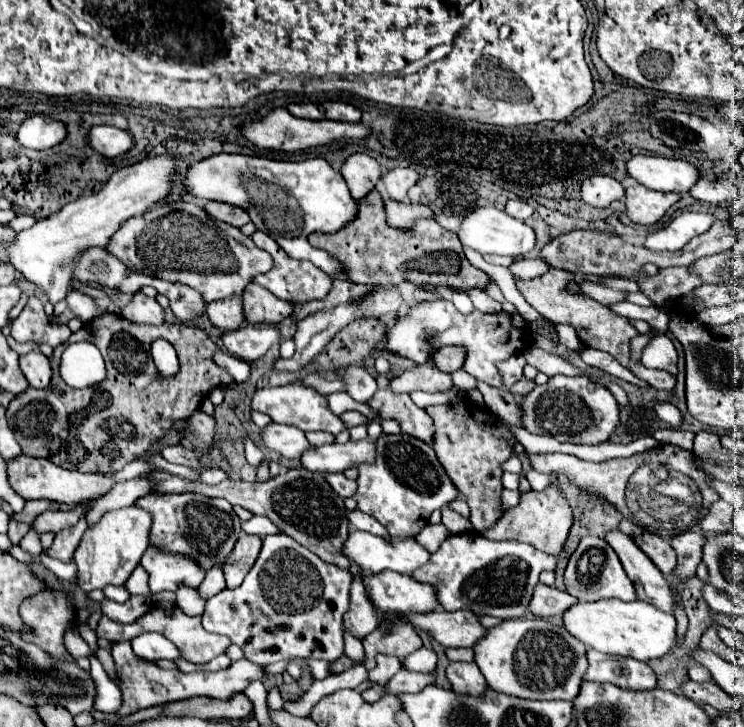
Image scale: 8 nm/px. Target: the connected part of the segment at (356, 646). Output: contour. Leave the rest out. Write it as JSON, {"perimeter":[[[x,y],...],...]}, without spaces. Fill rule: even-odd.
{"perimeter":[[[344,627],[344,643],[346,643],[346,655],[350,657],[350,659],[354,659],[354,661],[362,661],[362,643],[360,643],[360,639],[356,639],[346,627]]]}

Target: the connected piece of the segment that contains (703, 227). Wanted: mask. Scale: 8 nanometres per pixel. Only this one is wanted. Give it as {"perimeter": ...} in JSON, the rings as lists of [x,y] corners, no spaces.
{"perimeter":[[[682,213],[668,227],[658,229],[646,237],[646,247],[652,251],[678,251],[692,237],[706,233],[712,227],[714,217],[708,213]]]}

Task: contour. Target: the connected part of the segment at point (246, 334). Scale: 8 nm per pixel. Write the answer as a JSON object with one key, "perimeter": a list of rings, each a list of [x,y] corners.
{"perimeter":[[[246,325],[222,335],[224,349],[248,363],[260,359],[276,341],[278,341],[278,331],[270,325],[266,327]]]}

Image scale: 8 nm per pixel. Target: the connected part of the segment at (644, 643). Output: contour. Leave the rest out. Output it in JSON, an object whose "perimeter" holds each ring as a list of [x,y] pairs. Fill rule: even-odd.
{"perimeter":[[[600,599],[594,603],[576,603],[564,613],[564,627],[584,645],[620,657],[632,657],[638,661],[660,659],[678,645],[676,619],[650,603],[640,599],[624,603],[620,599]]]}

